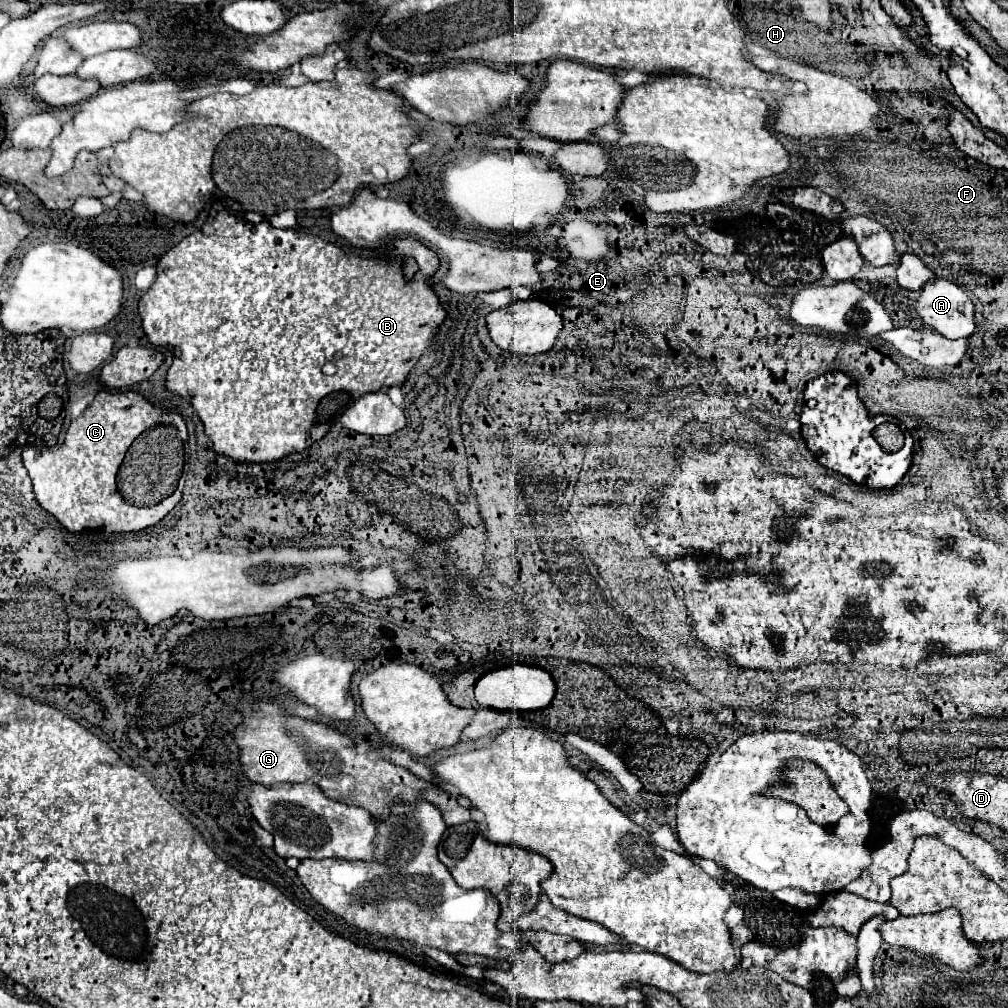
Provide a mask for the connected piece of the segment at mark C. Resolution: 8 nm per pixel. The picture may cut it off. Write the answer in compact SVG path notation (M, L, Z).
M99 391L85 413L71 421L61 447L53 451L23 451L23 463L33 481L37 503L71 533L83 533L85 529L131 533L159 523L181 499L181 487L169 495L155 487L151 497L147 497L147 505L131 505L121 497L115 485L117 469L129 445L145 429L157 425L159 415L161 411L147 403L139 393Z

